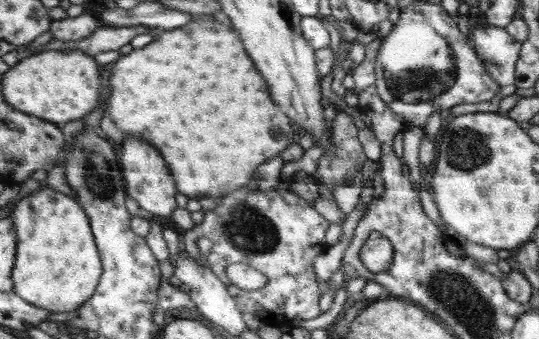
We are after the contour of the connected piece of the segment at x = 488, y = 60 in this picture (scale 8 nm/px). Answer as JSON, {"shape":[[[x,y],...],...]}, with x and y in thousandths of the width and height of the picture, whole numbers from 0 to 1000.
{"shape":[[[909,71],[879,77],[872,88],[872,103],[881,124],[889,168],[896,177],[896,192],[928,248],[928,268],[911,295],[892,298],[872,322],[917,333],[924,327],[924,310],[935,286],[957,274],[961,242],[955,192],[968,156],[968,127],[957,121],[957,112],[950,109],[937,83]]]}

